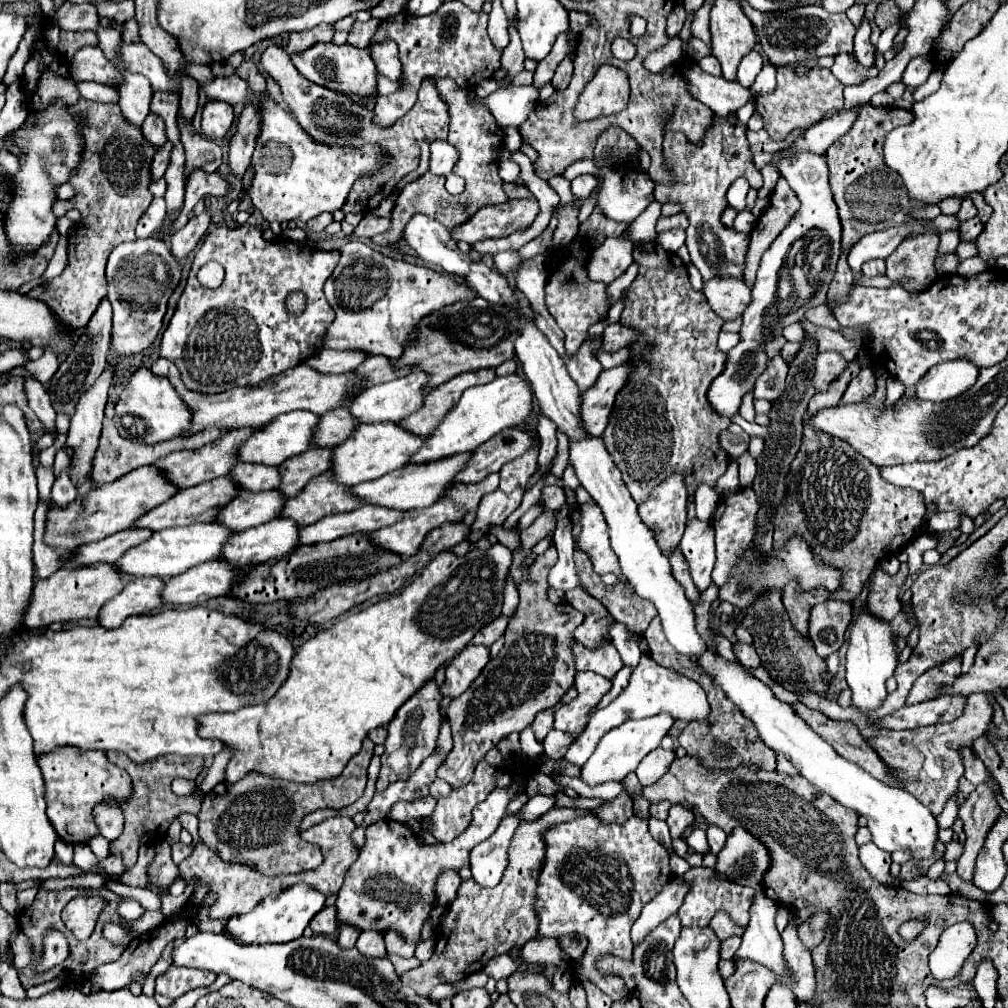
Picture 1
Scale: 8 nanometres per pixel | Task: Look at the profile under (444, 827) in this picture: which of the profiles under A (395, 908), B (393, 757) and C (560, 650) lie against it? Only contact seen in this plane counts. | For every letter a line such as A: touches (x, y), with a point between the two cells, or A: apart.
A: touches (473, 809)
B: apart
C: touches (472, 776)

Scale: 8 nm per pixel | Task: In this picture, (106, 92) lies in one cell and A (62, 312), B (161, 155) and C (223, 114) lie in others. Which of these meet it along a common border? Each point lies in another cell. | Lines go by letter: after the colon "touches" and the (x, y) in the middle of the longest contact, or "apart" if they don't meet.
A: touches (98, 101)
B: apart
C: apart

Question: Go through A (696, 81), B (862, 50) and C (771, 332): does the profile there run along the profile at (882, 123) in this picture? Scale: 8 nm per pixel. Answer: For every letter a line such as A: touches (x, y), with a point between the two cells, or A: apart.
A: apart
B: apart
C: touches (834, 200)

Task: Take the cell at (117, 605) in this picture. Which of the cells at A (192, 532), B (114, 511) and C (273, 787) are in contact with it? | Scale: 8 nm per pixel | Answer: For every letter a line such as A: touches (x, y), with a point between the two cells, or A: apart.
A: touches (148, 575)
B: apart
C: apart

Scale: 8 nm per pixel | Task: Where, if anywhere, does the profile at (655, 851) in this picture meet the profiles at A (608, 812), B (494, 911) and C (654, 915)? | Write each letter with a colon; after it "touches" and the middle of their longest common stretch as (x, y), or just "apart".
A: touches (612, 823)
B: touches (544, 862)
C: touches (642, 908)

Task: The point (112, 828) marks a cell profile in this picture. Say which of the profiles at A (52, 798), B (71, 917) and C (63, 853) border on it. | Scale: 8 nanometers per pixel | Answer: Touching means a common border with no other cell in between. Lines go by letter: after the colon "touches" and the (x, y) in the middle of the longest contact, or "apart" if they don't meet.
A: touches (92, 816)
B: apart
C: apart

